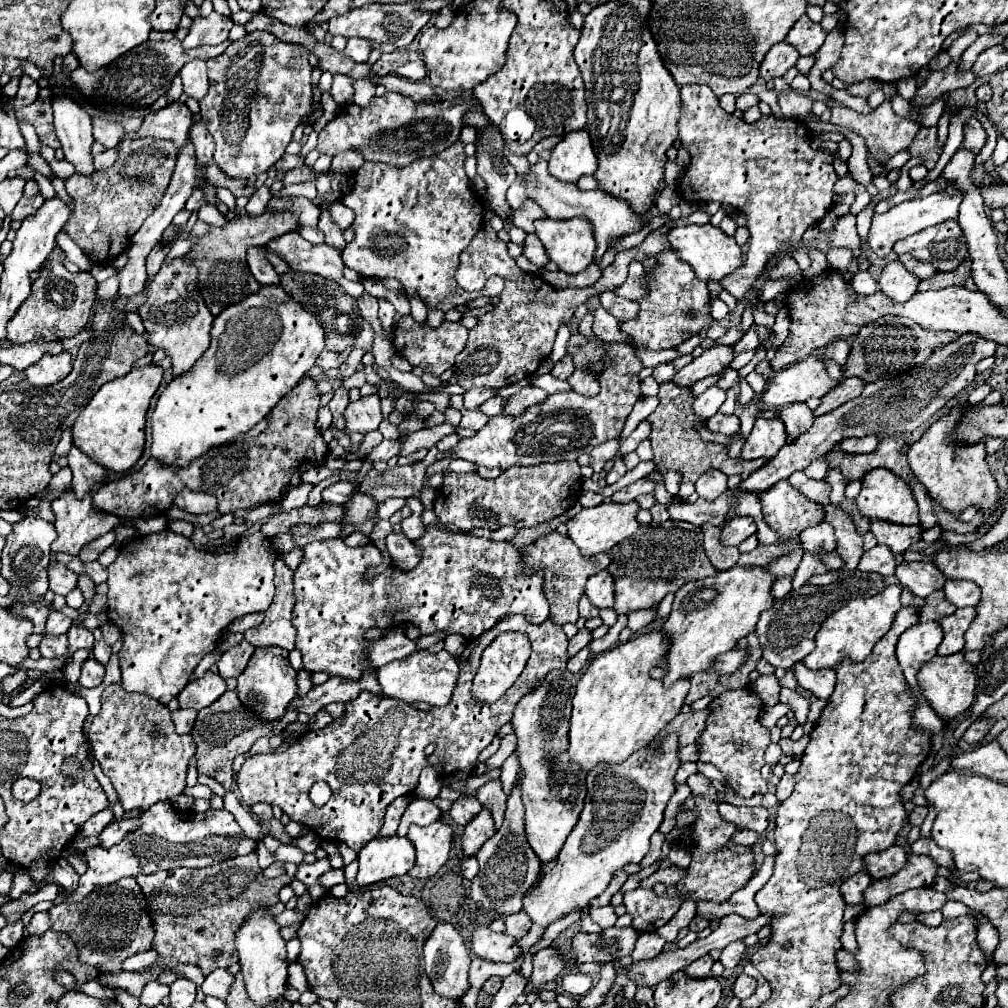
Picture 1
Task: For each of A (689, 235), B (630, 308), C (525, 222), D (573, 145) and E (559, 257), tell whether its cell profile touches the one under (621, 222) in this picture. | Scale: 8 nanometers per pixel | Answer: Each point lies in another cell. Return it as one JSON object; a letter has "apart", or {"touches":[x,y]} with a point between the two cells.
{"A":"apart","B":"apart","C":{"touches":[539,205]},"D":{"touches":[557,178]},"E":{"touches":[589,225]}}

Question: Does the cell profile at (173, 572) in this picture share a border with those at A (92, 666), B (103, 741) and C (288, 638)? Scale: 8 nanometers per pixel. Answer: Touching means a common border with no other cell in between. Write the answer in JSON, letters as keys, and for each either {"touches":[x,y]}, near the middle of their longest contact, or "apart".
{"A":"apart","B":{"touches":[142,694]},"C":{"touches":[273,583]}}

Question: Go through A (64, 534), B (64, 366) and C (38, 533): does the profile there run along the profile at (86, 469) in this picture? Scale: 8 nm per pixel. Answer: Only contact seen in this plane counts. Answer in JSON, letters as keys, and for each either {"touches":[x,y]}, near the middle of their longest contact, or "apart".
{"A":{"touches":[77,495]},"B":"apart","C":"apart"}

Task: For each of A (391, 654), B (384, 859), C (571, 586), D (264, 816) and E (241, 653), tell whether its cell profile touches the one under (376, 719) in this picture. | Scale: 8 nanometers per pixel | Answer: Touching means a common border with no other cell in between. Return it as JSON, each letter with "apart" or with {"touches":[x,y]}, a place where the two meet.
{"A":"apart","B":{"touches":[366,843]},"C":{"touches":[555,622]},"D":{"touches":[260,802]},"E":"apart"}

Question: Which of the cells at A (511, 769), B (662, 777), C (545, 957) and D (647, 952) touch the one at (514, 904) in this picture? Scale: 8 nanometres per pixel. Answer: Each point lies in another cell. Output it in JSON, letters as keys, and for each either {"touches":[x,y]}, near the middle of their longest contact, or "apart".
{"A":{"touches":[513,784]},"B":{"touches":[527,890]},"C":"apart","D":"apart"}

